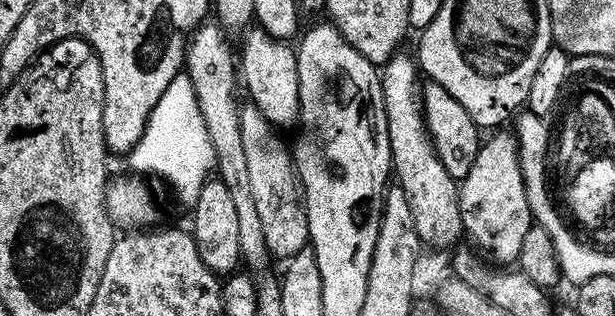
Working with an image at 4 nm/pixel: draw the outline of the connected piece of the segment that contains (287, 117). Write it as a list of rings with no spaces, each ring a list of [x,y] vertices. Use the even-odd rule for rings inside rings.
[[[255,26],[246,33],[243,53],[238,53],[237,64],[241,69],[241,84],[247,87],[250,103],[254,104],[270,124],[284,130],[299,119],[299,75],[297,52],[290,43],[274,40],[262,28]],[[251,32],[251,33],[250,33]],[[291,47],[291,48],[290,48]]]

